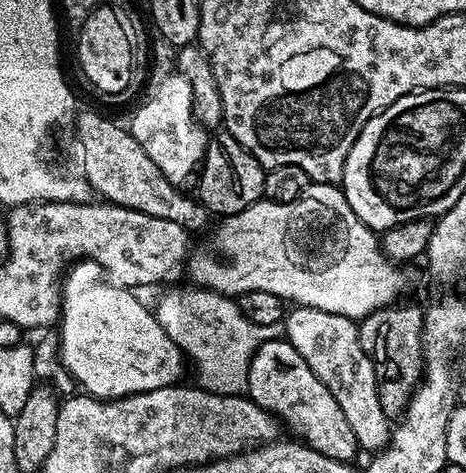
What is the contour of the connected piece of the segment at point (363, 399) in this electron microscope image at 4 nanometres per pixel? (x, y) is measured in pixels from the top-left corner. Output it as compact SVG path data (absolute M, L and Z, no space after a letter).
M294 307L291 310L291 313L289 310L284 317L285 340L290 341L292 347L300 351L300 355L304 355L304 363L308 363L308 367L316 371L316 379L320 379L320 383L324 383L324 387L332 391L332 399L336 399L336 403L340 403L340 411L344 411L344 419L352 423L352 435L356 435L359 450L366 452L367 449L367 454L373 455L385 449L390 441L392 421L380 407L378 380L370 357L364 351L364 347L360 347L360 335L355 318L305 307Z

